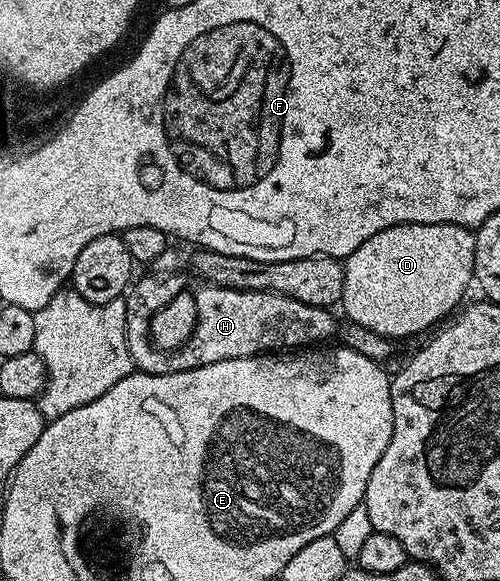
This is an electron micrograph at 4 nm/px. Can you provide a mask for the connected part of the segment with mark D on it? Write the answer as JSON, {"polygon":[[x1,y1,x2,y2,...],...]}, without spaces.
{"polygon":[[451,223,392,225,376,233,376,237,368,237,360,249,353,251,344,260,344,293,340,307,341,310,346,310,345,318,356,325,364,325,364,329,372,329,372,333,380,333,391,341,406,339,421,331,429,332,463,302,462,294,469,289,470,283,472,287,474,237,475,232,471,228]]}

